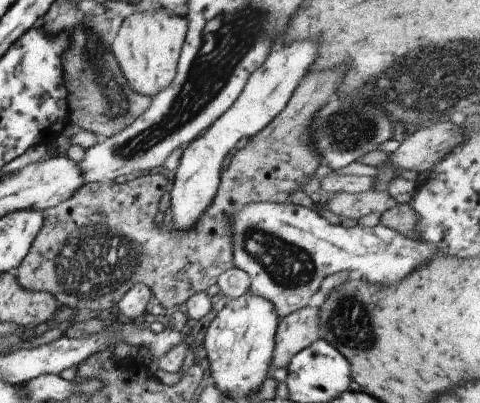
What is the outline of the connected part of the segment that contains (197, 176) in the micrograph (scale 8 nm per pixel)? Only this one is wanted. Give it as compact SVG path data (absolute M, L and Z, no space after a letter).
M302 40L274 50L268 60L250 75L234 104L207 131L183 148L171 189L172 222L175 230L188 232L190 226L196 226L198 218L203 216L218 192L223 170L222 160L228 156L228 152L232 152L241 138L252 138L282 112L300 81L309 73L312 62L318 58L318 44L318 40Z

